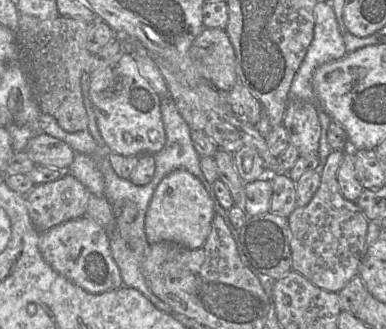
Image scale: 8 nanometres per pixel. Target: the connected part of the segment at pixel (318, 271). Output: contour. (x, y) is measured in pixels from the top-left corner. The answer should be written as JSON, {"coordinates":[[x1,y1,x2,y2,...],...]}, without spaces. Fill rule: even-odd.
{"coordinates":[[333,150,328,155,318,190,306,206,296,207,287,217,291,231,292,270,318,288,334,293,338,293,358,275,368,247,366,237,369,220,355,202,343,197,337,180,344,153,344,150]]}

